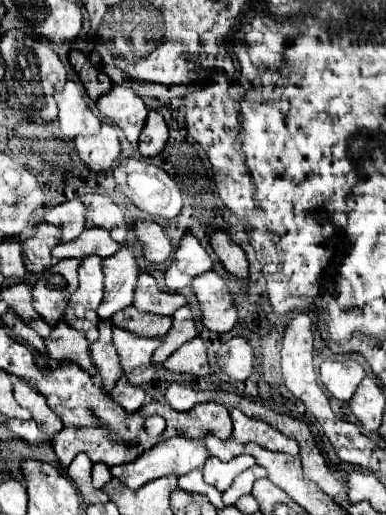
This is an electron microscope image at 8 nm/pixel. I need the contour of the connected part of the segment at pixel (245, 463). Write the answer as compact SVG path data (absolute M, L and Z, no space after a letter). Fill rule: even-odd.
M238 455L232 461L220 461L218 457L210 457L210 461L206 461L206 469L204 473L204 481L214 485L220 493L224 493L236 475L240 475L242 471L250 469L256 465L256 459L250 455Z

